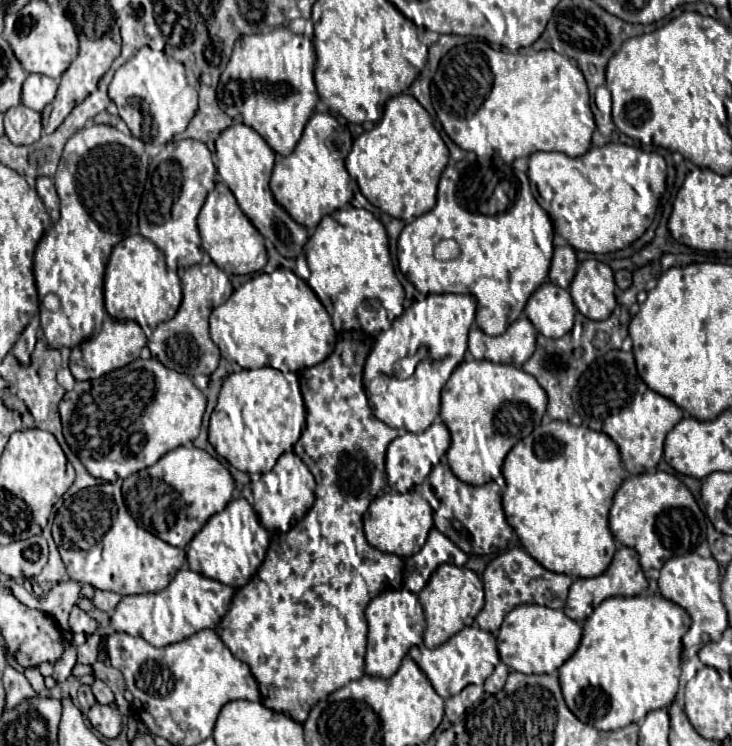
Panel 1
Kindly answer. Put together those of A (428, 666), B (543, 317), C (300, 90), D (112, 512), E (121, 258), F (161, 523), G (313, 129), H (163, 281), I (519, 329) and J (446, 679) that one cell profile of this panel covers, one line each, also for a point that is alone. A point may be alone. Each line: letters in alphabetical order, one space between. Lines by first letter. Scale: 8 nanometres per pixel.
A J
B
C
D
E H
F
G
I

